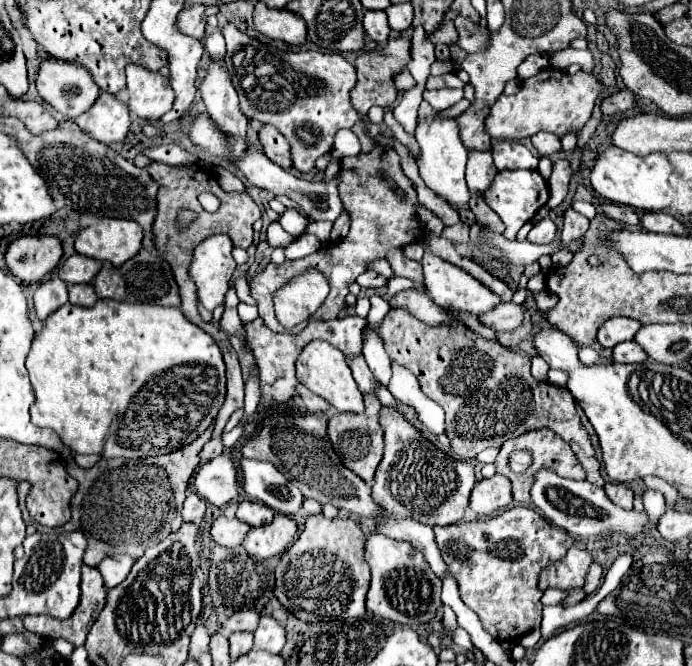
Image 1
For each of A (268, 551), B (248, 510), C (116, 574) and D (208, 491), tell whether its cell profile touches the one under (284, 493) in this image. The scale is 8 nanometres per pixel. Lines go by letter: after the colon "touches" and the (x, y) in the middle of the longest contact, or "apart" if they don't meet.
A: touches (283, 513)
B: touches (261, 502)
C: apart
D: touches (238, 477)

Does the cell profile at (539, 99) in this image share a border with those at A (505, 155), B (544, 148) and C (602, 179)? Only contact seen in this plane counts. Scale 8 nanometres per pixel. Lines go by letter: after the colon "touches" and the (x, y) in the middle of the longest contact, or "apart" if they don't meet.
A: touches (506, 139)
B: touches (547, 131)
C: apart

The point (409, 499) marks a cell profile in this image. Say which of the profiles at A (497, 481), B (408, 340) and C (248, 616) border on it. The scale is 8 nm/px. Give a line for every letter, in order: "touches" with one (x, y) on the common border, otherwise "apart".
A: touches (469, 497)
B: touches (457, 457)
C: apart

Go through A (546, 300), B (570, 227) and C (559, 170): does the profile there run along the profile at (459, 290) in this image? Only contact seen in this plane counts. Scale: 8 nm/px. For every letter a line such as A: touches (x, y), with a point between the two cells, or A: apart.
A: apart
B: apart
C: apart

